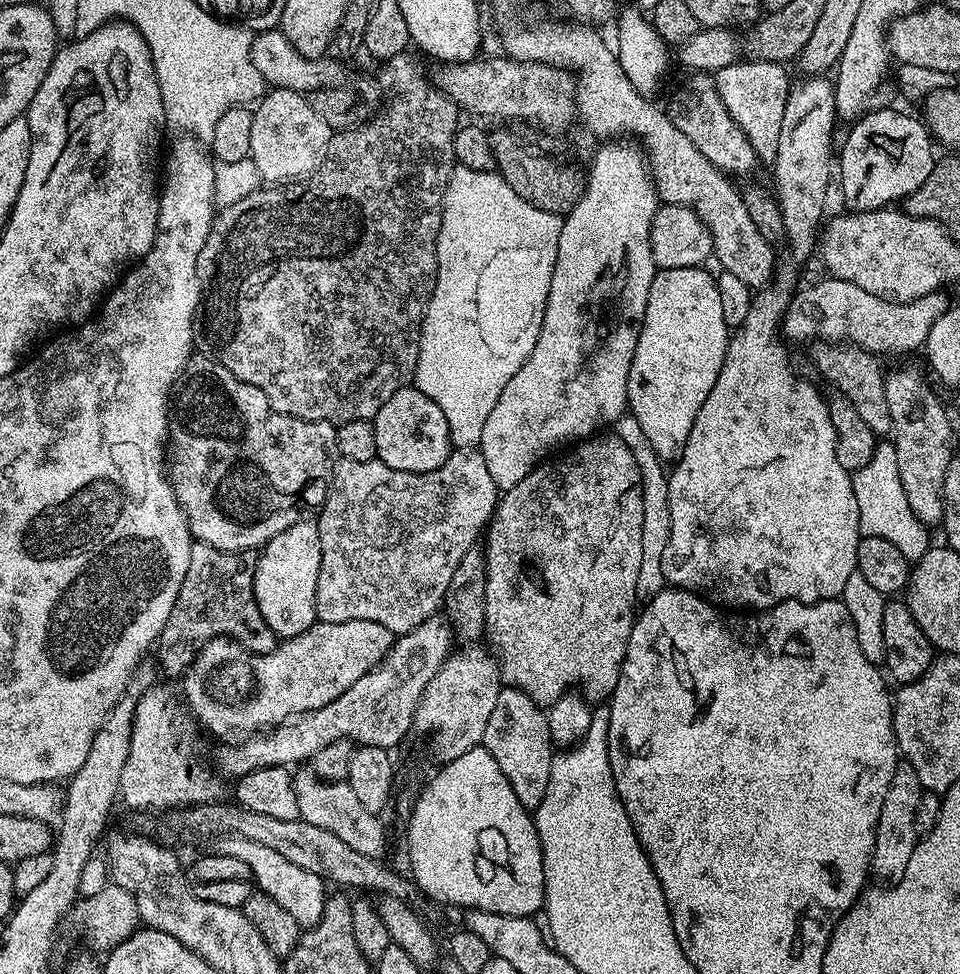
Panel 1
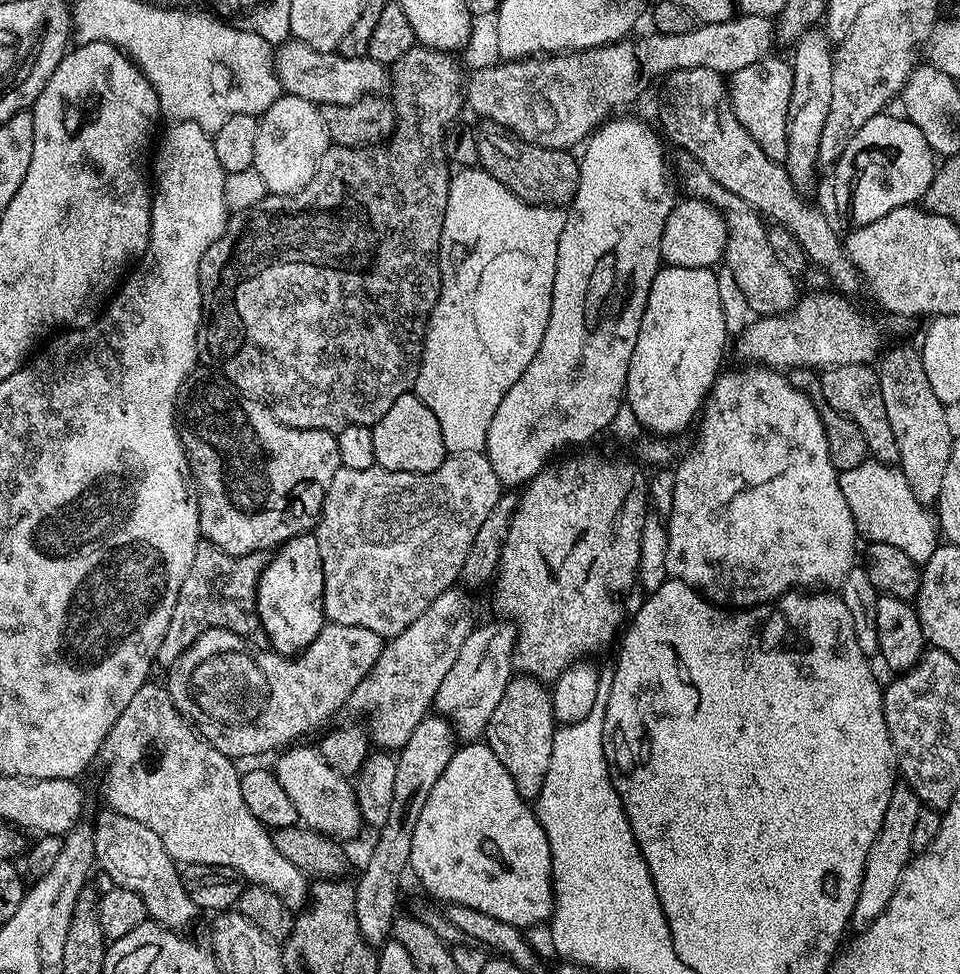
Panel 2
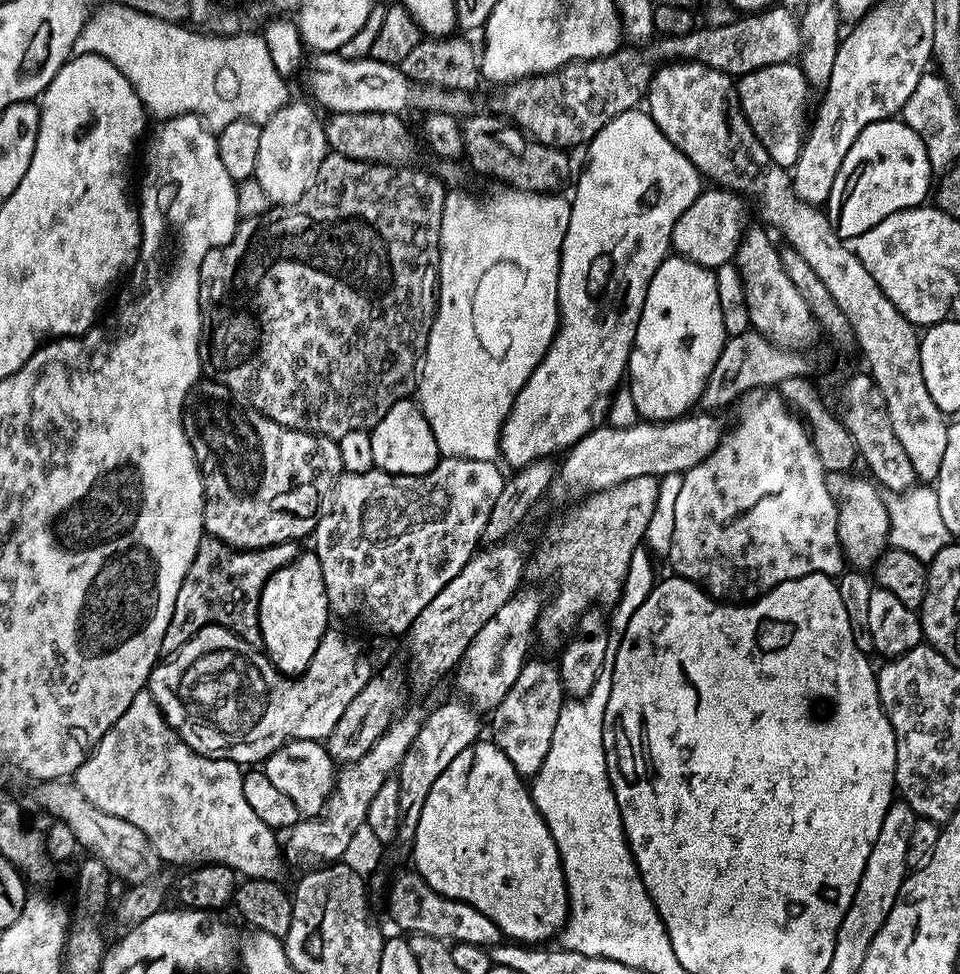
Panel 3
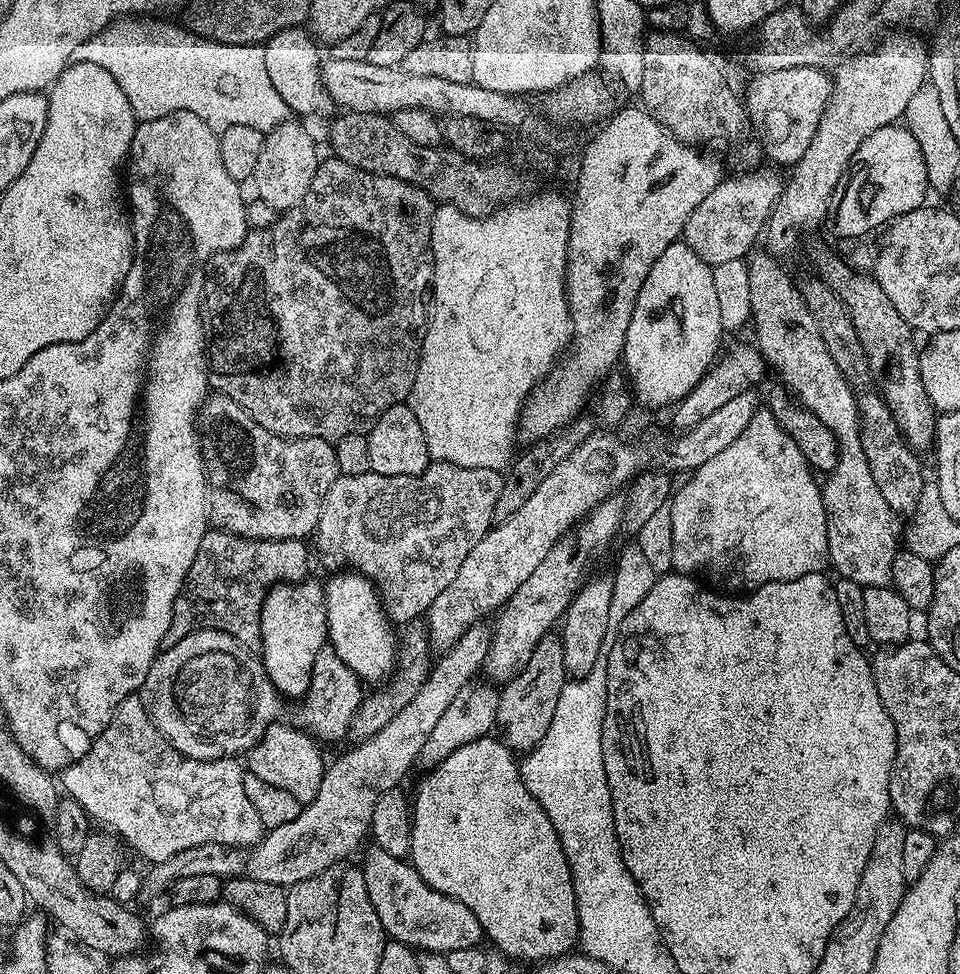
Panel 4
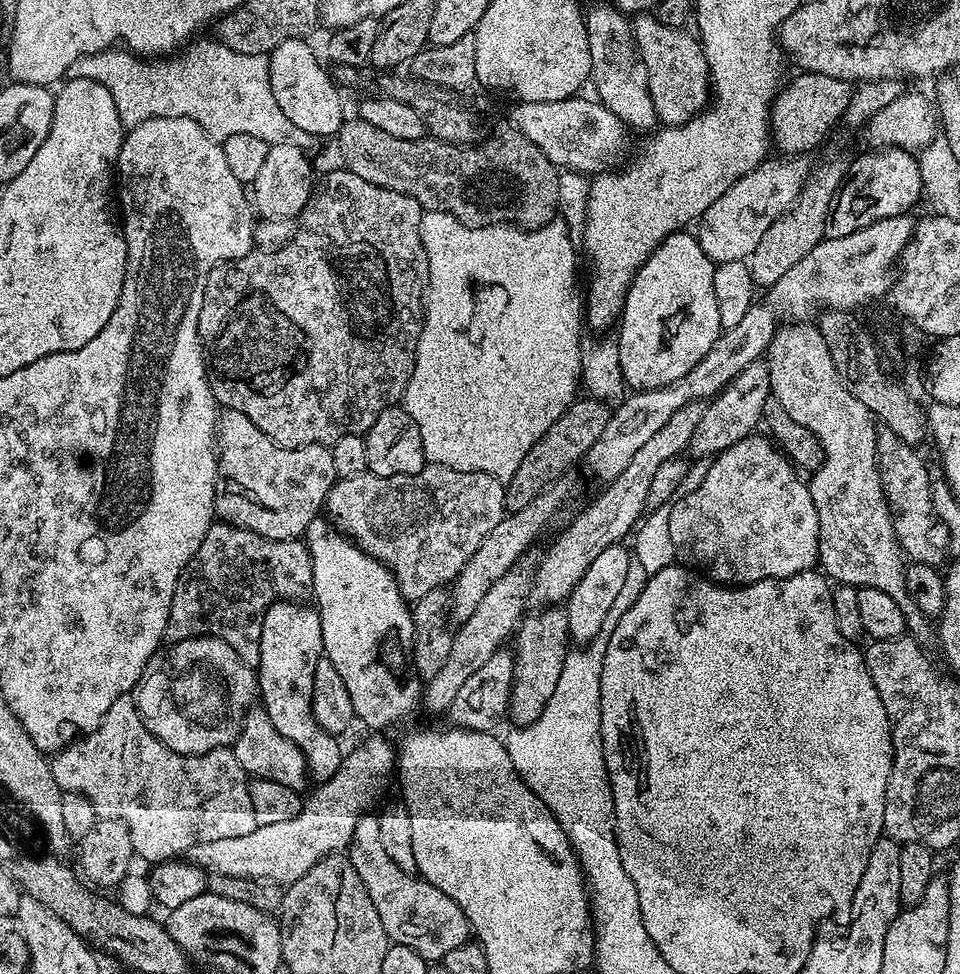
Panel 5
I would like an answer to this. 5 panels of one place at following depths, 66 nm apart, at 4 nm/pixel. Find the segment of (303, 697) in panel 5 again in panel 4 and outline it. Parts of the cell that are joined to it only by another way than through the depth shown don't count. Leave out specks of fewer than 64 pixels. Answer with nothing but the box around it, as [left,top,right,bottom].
[260,579,328,701]

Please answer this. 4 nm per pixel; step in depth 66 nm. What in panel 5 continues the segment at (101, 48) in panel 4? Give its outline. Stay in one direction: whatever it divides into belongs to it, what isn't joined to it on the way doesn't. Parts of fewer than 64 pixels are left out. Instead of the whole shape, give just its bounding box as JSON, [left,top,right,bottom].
[66,40,294,146]

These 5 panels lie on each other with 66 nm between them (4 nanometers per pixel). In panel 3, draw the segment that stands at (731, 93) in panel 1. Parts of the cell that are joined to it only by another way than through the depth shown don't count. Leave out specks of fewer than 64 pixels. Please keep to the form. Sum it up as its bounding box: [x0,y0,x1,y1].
[735,63,810,169]

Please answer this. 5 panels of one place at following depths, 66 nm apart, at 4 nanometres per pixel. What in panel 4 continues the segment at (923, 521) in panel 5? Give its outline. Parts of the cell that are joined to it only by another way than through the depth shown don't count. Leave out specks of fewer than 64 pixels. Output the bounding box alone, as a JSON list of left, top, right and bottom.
[856,390,926,517]

